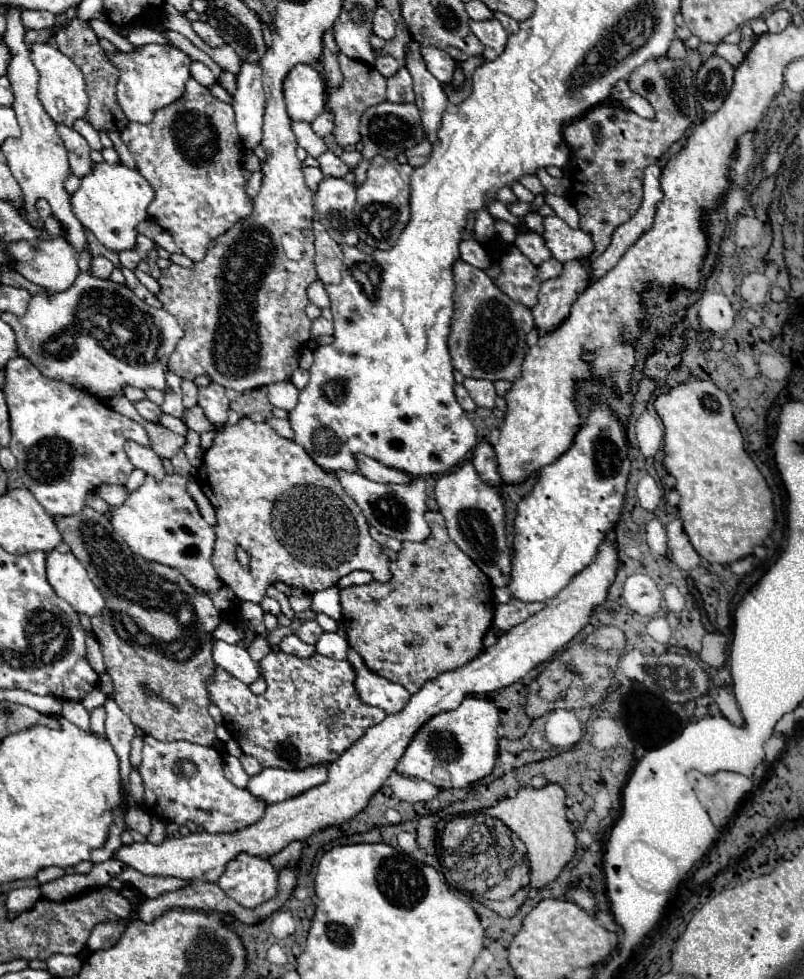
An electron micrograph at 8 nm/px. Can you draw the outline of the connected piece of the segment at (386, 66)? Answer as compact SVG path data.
M384 55L384 57L378 57L378 59L376 59L374 67L378 69L380 75L384 75L384 77L392 77L392 75L400 69L400 63L398 63L394 57Z

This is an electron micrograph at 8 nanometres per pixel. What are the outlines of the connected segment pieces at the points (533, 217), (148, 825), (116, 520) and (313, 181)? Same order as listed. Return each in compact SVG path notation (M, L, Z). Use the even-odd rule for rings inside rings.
M527 213L524 217L524 224L528 229L537 233L543 233L543 217L539 213Z
M128 809L126 811L126 825L130 827L130 829L134 829L134 831L138 831L138 833L142 833L144 837L152 831L152 821L150 821L152 817L146 813L146 811L142 811L142 809Z
M172 473L164 475L162 481L156 481L148 475L144 485L132 491L124 505L114 509L110 523L114 531L124 537L134 555L172 567L180 571L196 589L212 593L224 585L222 577L212 565L216 533L202 519L196 501L186 491L186 485L192 481L196 481L194 475L182 477L178 473Z
M304 167L304 177L306 177L306 185L316 191L316 187L320 185L320 181L324 179L324 173L318 167Z

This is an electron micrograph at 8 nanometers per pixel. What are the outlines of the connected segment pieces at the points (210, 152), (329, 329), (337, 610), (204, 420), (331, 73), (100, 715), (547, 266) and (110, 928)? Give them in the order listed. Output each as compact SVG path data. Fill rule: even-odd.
M188 79L184 95L156 111L150 123L130 123L122 133L122 141L134 155L136 167L154 189L154 201L148 207L148 219L164 227L182 255L192 261L204 259L210 241L234 227L236 221L246 219L252 213L252 201L246 193L246 177L242 173L242 143L234 123L234 111L228 103L218 101L208 87L202 87L196 79Z
M320 317L320 319L316 319L314 323L312 323L312 331L310 331L310 339L308 339L308 349L316 349L316 339L318 337L322 337L322 335L332 335L334 333L334 327L332 327L332 323L330 321L326 321L324 317Z
M336 587L318 591L318 593L314 593L310 599L312 599L310 609L312 609L314 613L326 613L328 617L332 617L332 619L336 619L336 621L342 619L340 595L338 595L338 589L336 589Z
M200 405L188 409L184 419L186 419L186 427L188 427L188 429L194 429L194 431L198 431L198 433L206 433L206 431L210 431L208 417L204 415L204 411L200 411Z
M326 31L324 33L324 53L322 53L322 69L324 69L324 75L326 75L326 99L328 99L328 93L336 87L340 87L342 83L342 73L340 73L340 67L338 67L338 45L334 41L334 35L332 31Z
M98 707L90 713L90 731L96 735L104 735L104 719L106 719L106 711L104 707Z
M548 259L548 261L544 261L544 263L538 267L538 275L540 275L542 281L554 279L556 275L560 275L560 271L562 271L562 263L560 263L558 259Z
M124 919L124 923L100 923L92 929L92 935L86 943L88 949L92 951L100 951L104 947L112 947L112 943L116 943L116 939L120 937L120 931L124 931L124 927L128 927L132 919Z

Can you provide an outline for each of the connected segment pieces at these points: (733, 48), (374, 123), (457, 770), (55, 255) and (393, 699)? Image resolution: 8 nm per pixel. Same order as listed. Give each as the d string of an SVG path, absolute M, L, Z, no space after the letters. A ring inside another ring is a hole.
M722 43L722 57L732 65L732 67L738 67L744 59L744 53L740 51L738 45L728 45L728 43Z
M384 101L380 105L370 107L364 115L362 115L362 125L360 125L360 133L362 133L362 141L364 141L364 151L362 151L362 161L360 165L352 171L354 173L354 187L360 187L360 183L366 179L366 171L368 171L368 163L372 161L372 157L376 155L384 155L388 159L396 157L398 153L408 151L410 147L414 147L416 143L420 143L424 139L424 127L420 121L420 113L418 107L414 103L390 103Z
M466 697L458 709L432 717L406 747L396 771L430 781L438 789L468 787L492 773L498 757L498 709L482 697Z
M56 237L56 239L38 239L36 245L30 245L24 239L20 239L16 243L6 243L6 253L12 259L12 269L16 269L30 283L44 287L46 291L52 291L52 293L66 291L76 281L78 261L76 261L74 249L60 237Z
M350 649L350 653L348 653L348 663L352 665L352 669L356 673L356 691L364 703L368 703L372 707L380 707L388 715L400 713L404 709L404 705L410 699L410 693L402 685L396 685L376 673L372 673L354 649Z

